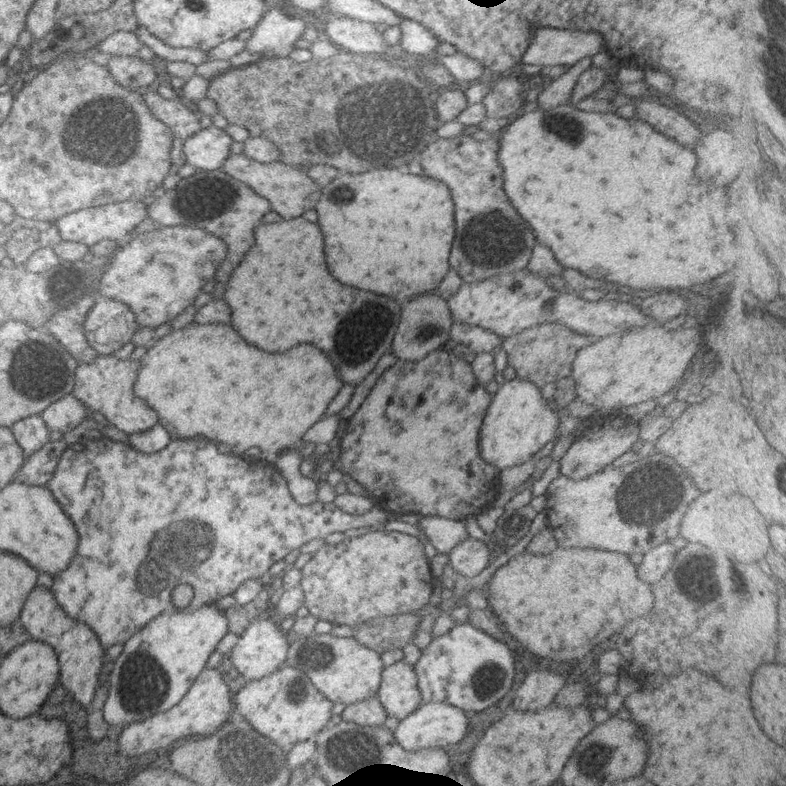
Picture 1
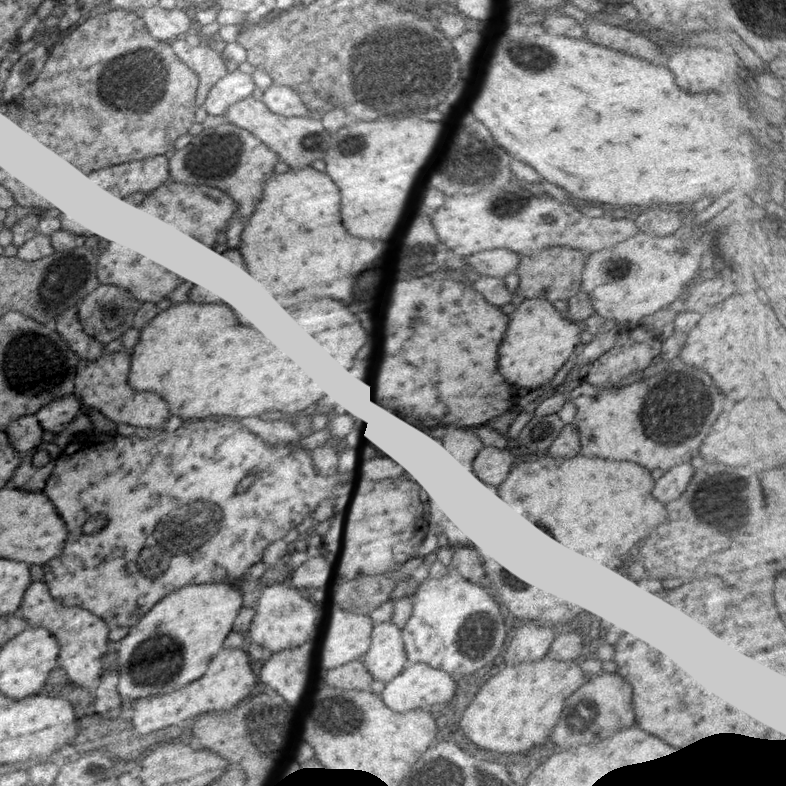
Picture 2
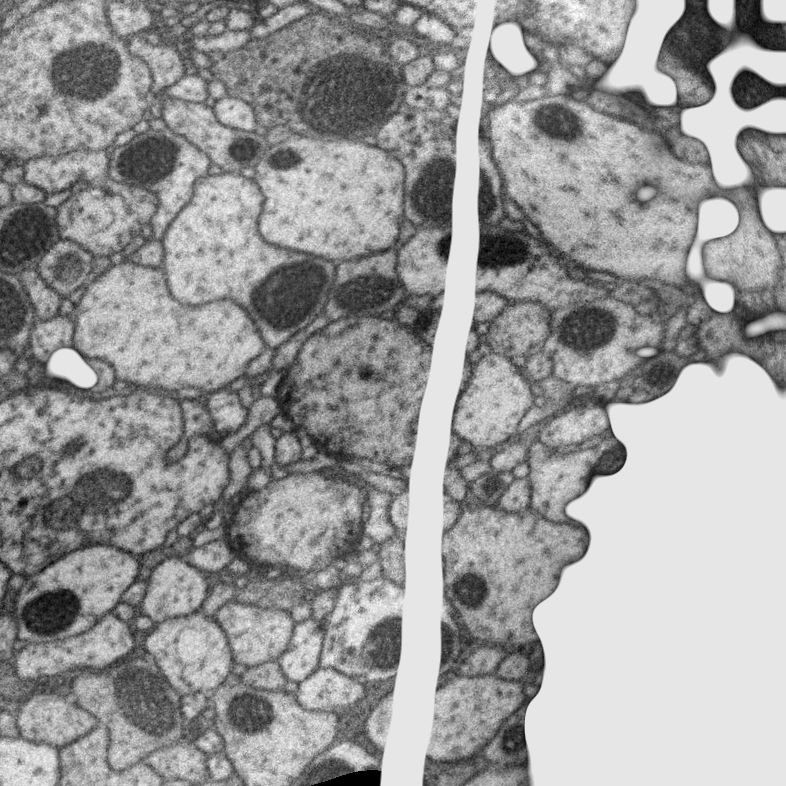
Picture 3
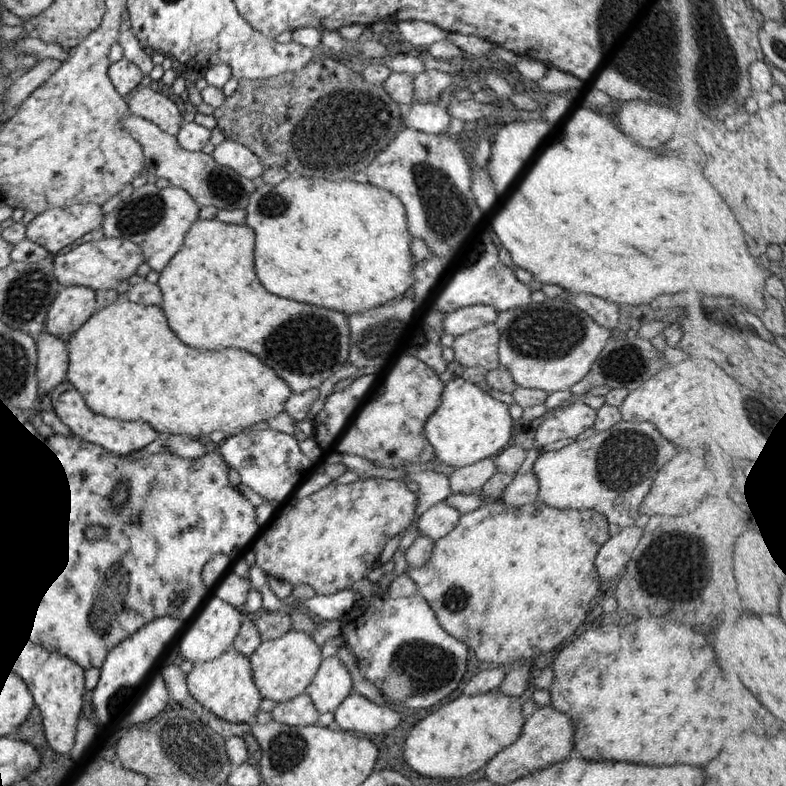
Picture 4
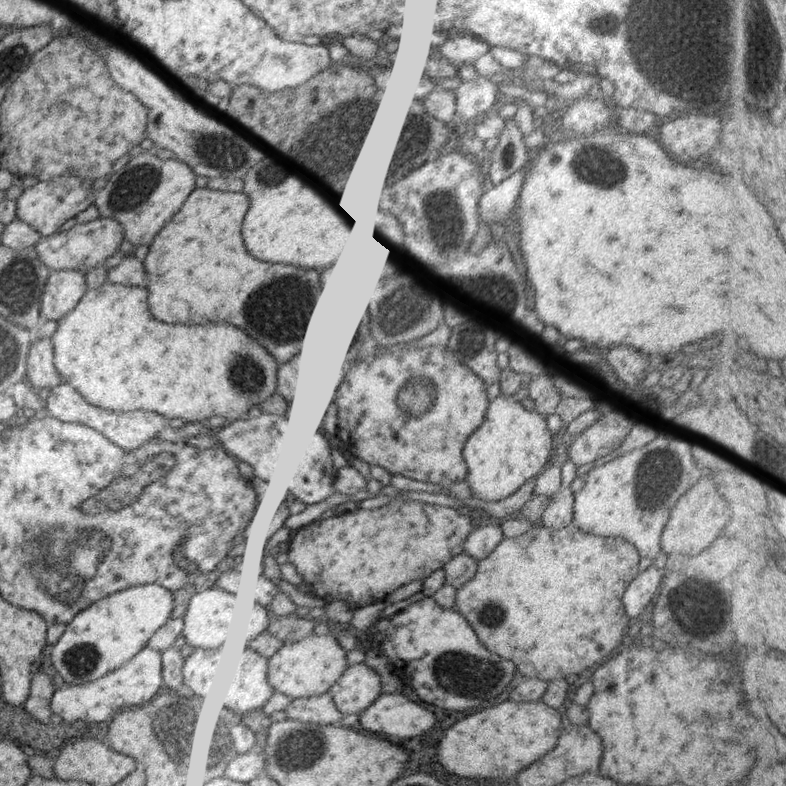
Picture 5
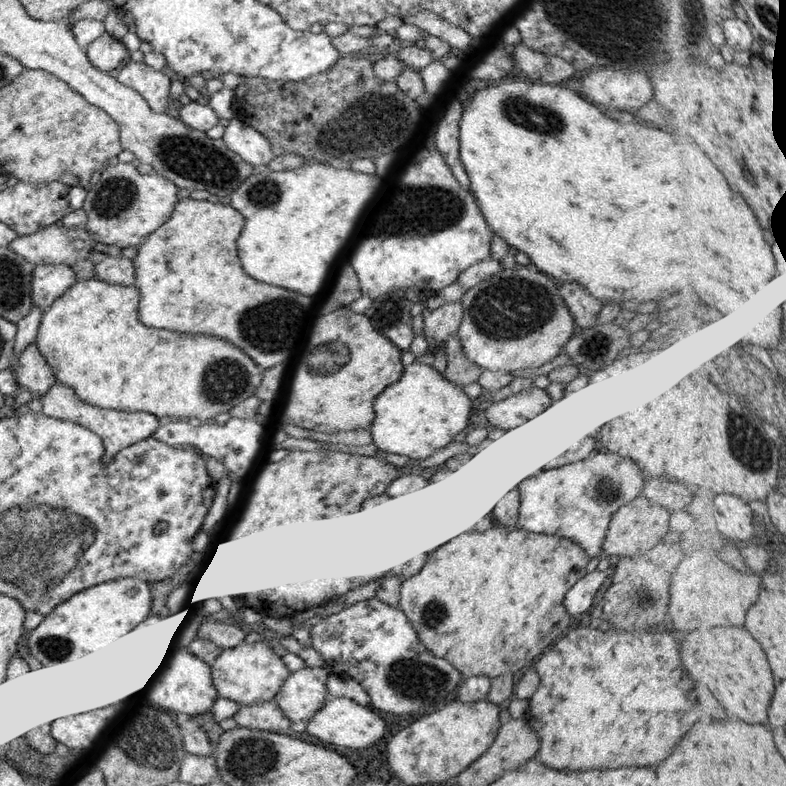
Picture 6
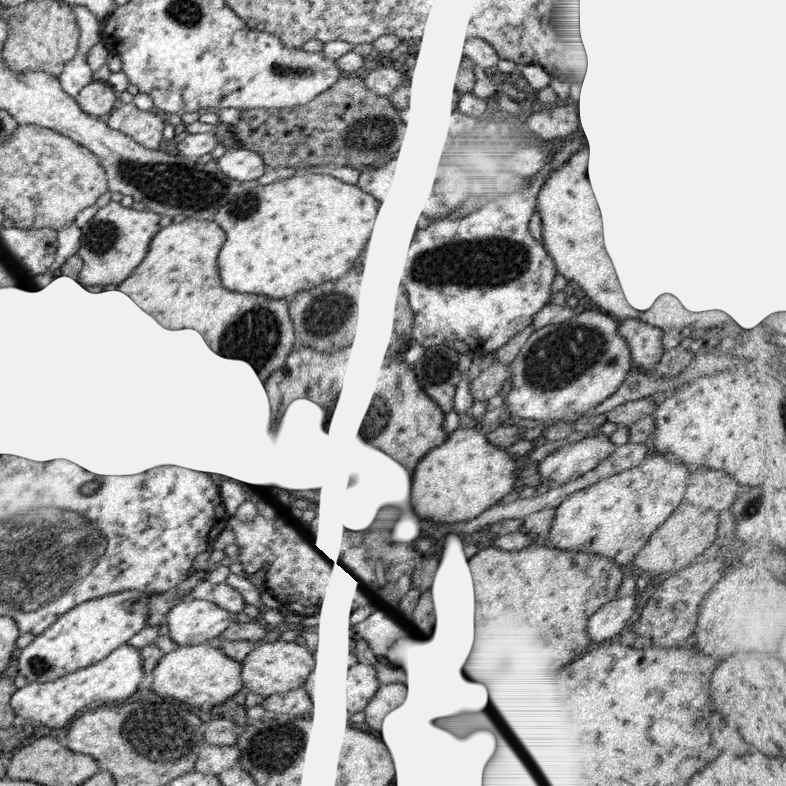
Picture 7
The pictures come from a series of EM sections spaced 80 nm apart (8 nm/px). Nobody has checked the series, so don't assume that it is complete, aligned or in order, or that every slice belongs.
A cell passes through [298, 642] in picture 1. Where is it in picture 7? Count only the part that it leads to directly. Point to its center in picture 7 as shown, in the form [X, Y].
[277, 666]

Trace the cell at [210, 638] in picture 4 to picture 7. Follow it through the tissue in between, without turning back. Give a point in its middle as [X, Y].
[193, 623]

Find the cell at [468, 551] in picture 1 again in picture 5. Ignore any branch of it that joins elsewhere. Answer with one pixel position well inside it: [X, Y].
[480, 542]

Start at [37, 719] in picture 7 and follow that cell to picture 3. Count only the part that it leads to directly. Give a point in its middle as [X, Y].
[111, 640]

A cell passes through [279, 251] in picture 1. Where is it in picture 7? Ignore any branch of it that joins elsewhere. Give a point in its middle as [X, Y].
[171, 309]

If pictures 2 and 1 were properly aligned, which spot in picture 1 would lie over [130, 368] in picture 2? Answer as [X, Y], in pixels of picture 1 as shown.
[126, 380]

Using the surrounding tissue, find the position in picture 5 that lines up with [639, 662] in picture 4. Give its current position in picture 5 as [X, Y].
[674, 693]

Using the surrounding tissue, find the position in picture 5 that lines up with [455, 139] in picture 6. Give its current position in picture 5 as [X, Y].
[524, 210]

